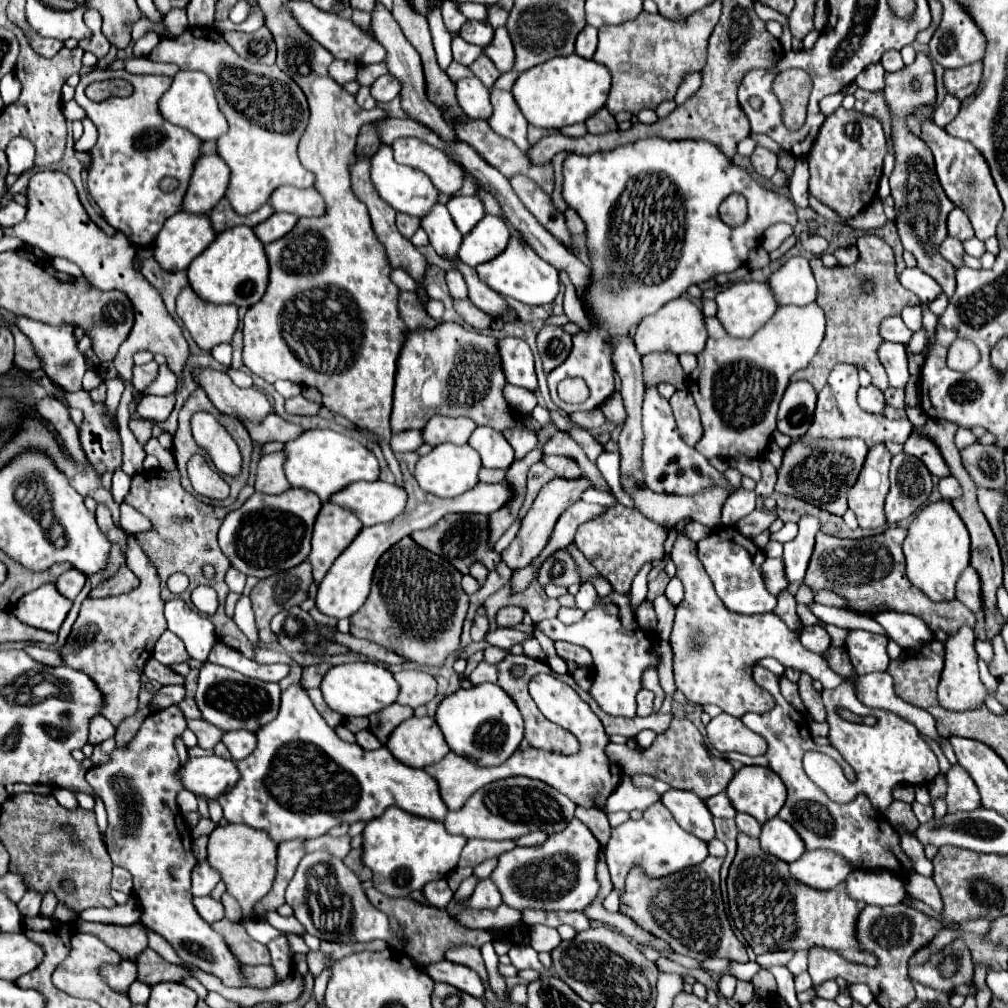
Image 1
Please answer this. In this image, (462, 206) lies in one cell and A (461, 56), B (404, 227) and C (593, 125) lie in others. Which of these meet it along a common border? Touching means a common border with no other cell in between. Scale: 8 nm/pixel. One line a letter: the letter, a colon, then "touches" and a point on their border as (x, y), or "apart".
A: apart
B: apart
C: apart

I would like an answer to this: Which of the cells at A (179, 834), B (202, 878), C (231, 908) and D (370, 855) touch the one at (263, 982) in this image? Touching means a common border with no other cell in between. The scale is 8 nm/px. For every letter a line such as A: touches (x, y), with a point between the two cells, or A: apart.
A: touches (243, 976)
B: apart
C: apart
D: apart

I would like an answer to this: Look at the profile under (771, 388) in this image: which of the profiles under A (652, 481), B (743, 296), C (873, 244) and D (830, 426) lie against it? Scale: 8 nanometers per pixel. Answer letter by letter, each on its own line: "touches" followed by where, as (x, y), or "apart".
A: touches (700, 453)
B: touches (748, 336)
C: touches (819, 345)
D: apart

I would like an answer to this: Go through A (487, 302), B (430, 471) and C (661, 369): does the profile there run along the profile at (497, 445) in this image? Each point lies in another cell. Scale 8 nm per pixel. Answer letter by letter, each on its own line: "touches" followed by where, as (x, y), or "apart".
A: apart
B: touches (477, 452)
C: apart

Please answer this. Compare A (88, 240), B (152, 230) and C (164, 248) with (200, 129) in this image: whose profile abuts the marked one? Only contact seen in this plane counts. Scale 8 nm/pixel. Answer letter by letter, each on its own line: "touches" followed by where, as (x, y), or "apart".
A: apart
B: touches (171, 121)
C: apart

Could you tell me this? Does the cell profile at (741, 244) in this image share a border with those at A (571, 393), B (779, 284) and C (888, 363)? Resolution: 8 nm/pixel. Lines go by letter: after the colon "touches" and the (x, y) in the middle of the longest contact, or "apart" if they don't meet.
A: touches (573, 402)
B: apart
C: apart

